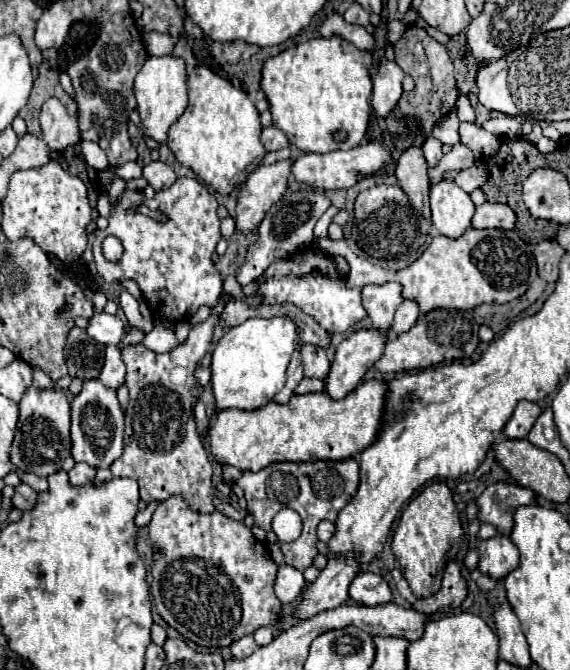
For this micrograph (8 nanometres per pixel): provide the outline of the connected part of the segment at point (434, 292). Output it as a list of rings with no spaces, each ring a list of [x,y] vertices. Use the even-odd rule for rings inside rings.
[[[468,228],[466,234],[458,240],[446,236],[434,236],[432,244],[426,252],[402,270],[388,270],[382,268],[368,258],[356,256],[348,250],[344,240],[330,240],[330,238],[316,238],[314,244],[328,252],[344,256],[350,264],[348,286],[366,286],[366,284],[386,284],[396,282],[402,286],[404,300],[416,300],[420,314],[432,312],[436,308],[456,308],[456,310],[474,310],[480,304],[508,304],[520,298],[528,284],[536,278],[536,262],[530,252],[530,246],[520,240],[520,236],[510,230],[474,230]]]

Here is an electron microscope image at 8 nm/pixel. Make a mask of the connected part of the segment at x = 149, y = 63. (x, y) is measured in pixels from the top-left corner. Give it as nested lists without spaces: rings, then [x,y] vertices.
[[[162,56],[162,58],[148,58],[142,70],[138,72],[134,80],[134,94],[138,100],[138,114],[140,114],[140,130],[144,138],[152,138],[158,142],[158,146],[166,144],[168,140],[168,128],[184,114],[188,106],[186,96],[186,68],[184,60],[176,56]]]

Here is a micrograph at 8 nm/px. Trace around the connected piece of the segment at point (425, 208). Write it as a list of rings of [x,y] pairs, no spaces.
[[[408,148],[402,152],[396,164],[396,178],[402,190],[408,194],[414,208],[430,220],[430,180],[422,148]]]

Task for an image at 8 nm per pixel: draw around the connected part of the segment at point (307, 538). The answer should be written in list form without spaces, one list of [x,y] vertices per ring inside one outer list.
[[[346,458],[346,460],[316,460],[316,462],[278,462],[262,468],[260,472],[244,472],[244,476],[236,482],[248,500],[248,512],[254,516],[256,526],[264,528],[268,532],[268,542],[278,542],[276,534],[272,532],[270,524],[272,518],[282,510],[282,508],[292,508],[300,514],[304,522],[304,530],[298,540],[294,542],[278,542],[284,556],[286,564],[304,572],[310,564],[312,558],[318,554],[316,552],[316,526],[322,520],[336,520],[338,512],[354,498],[358,490],[358,460],[356,458]]]

